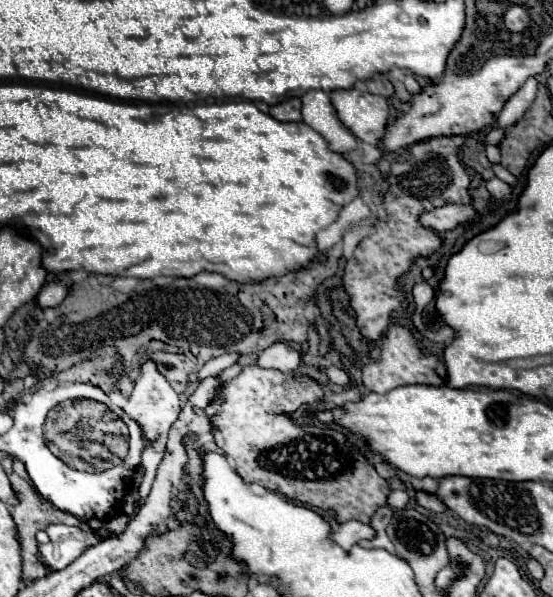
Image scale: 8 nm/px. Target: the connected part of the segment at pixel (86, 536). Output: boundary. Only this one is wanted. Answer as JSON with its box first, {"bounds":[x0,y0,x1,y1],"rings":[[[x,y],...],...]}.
{"bounds":[39,525,105,569],"rings":[[[49,525],[47,527],[49,543],[39,545],[43,561],[51,569],[65,569],[71,561],[75,561],[87,547],[103,541],[105,535],[93,535],[79,527],[69,525]]]}

